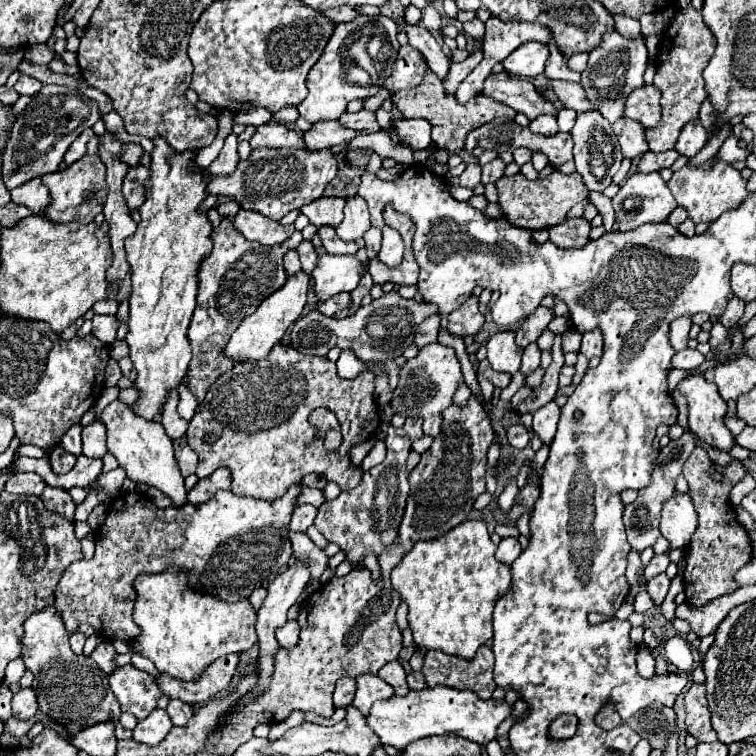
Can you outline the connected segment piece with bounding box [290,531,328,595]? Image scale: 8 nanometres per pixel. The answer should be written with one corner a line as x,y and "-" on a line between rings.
290,531
290,543
292,543
294,559
310,567
310,581
306,585
306,593
310,595
310,593
314,593
314,581
320,579
320,575
328,567
328,557
306,533

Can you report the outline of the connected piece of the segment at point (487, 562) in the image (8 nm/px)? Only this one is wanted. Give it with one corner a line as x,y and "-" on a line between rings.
464,521
464,523
460,523
458,527
450,529
448,533
444,533
444,535
440,535
440,537
436,537
436,539
418,541
418,543
412,547
412,551
406,553
404,559
394,567
394,571
392,571
392,587
400,593
402,601
408,605
408,623
410,623
410,629
412,629
412,633
414,633
414,643
416,643
418,647
424,647
424,649
440,649
440,651
444,651
444,653
448,653
448,655
458,655
458,657
464,657
464,659
472,659
474,653
476,653
476,649
492,639
492,609
494,609
496,599
502,597
502,595
508,591
510,579
512,579
510,567
504,565
504,563
500,563
500,561
496,561
494,551
496,551
496,545
492,543
492,539
490,539
490,535
488,535
486,523
484,523
484,521

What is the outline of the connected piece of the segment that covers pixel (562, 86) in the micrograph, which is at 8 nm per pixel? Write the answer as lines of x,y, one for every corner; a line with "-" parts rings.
550,81
552,83
552,89
554,93
558,95
560,103
568,109
574,109
574,111
586,111
586,109
594,109
590,105
590,101
586,99
586,93
582,89
580,83
572,83
572,81

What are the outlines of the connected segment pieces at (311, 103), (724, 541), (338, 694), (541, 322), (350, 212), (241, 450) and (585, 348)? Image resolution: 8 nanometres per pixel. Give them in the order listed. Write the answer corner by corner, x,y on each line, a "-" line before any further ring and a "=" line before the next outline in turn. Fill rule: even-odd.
360,15
356,17
354,21
348,21
348,23
336,23
334,25
334,33
330,37
330,41
326,43
326,49
322,53
322,57
318,59
318,63
310,69
308,73
308,79
306,79
306,85
308,85
308,97
298,105
298,111
300,111
300,117
304,117
306,121
310,123
318,123
318,121
330,121
330,119
338,119
344,111
346,111
346,105
352,101
352,99
366,99
370,95
374,95
376,91
380,91
378,85
354,85
346,79
346,68
352,67
356,61
352,59
348,54
348,37
356,31
356,29
362,29
364,25
368,23
378,23
380,31
384,33
384,39
392,43
393,53
387,61
392,61
396,58
398,49
398,41
396,41
396,33
398,33
398,25
394,23
394,19
386,17
386,15
378,15
378,17
368,17
368,15
=
696,447
688,457
688,461
684,463
682,475
690,485
690,497
698,511
698,527
690,539
688,555
686,555
684,585
686,585
688,603
700,607
720,595
736,591
738,585
734,583
734,573
740,567
744,567
752,557
748,533
742,525
736,525
736,515
730,511
730,501
728,501
730,489
746,475
746,471
738,459
732,459
726,467
716,465
714,461
708,459
702,447
-
712,469
722,473
720,481
710,475
=
342,677
334,689
334,705
336,707
348,707
352,703
352,697
354,697
354,679
=
546,307
536,309
518,329
516,329
516,345
520,349
526,349
526,345
536,343
540,333
546,329
546,325
554,319
554,313
=
350,197
344,209
344,221
336,227
336,233
342,241
358,241
370,229
368,205
362,197
=
280,343
274,345
272,351
270,351
270,355
268,355
266,359
262,359
262,361
236,363
230,373
222,375
222,377
210,387
210,393
206,393
206,401
202,401
202,405
198,405
196,415
194,415
192,421
188,423
190,427
188,427
186,441
188,441
188,445
198,453
198,459
200,459
198,469
196,469
196,475
202,479
202,477
208,477
212,471
216,471
218,467
228,467
230,473
232,473
232,493
236,493
238,497
254,497
254,499
264,499
264,501
274,501
274,499
282,497
290,487
300,485
302,479
304,479
306,475
310,475
310,473
316,473
316,475
326,477
328,481
336,483
336,485
338,485
340,489
344,489
344,491
354,489
354,487
360,483
364,471
362,471
362,467
352,465
352,461
350,461
350,449
352,449
354,445
360,445
360,443
368,441
368,439
374,439
376,433
380,431
380,415
378,415
376,397
374,397
374,381
376,381
376,375
370,373
370,371
362,371
362,373
360,373
358,377
354,377
354,379
342,379
342,377
336,373
336,363
332,363
328,357
304,355
304,353
296,351
294,347
290,347
290,345
280,345
-
318,407
326,407
326,409
334,411
336,417
338,417
338,421
340,421
340,425
342,425
342,437
344,437
344,441
342,441
342,445
340,445
334,453
328,453
328,451
324,449
324,445
322,445
320,441
316,441
316,430
312,429
312,425
308,423
308,415
310,415
314,409
318,409
=
592,331
582,337
582,347
580,347
582,355
592,359
592,357
600,357
602,351
604,351
604,347
602,347
602,333
600,331

